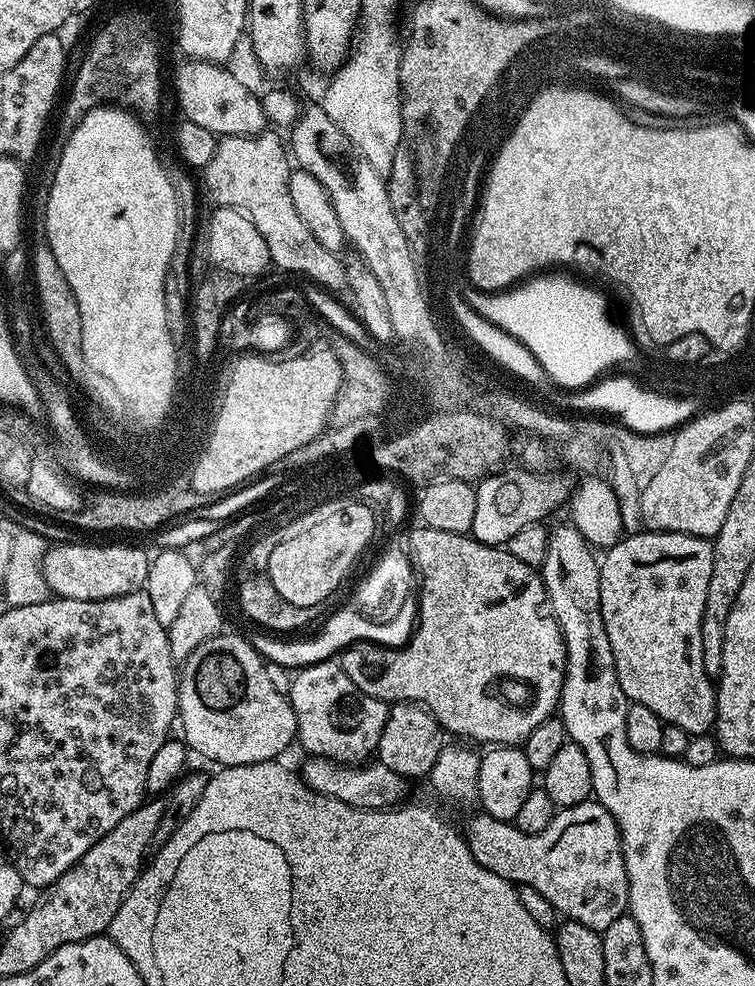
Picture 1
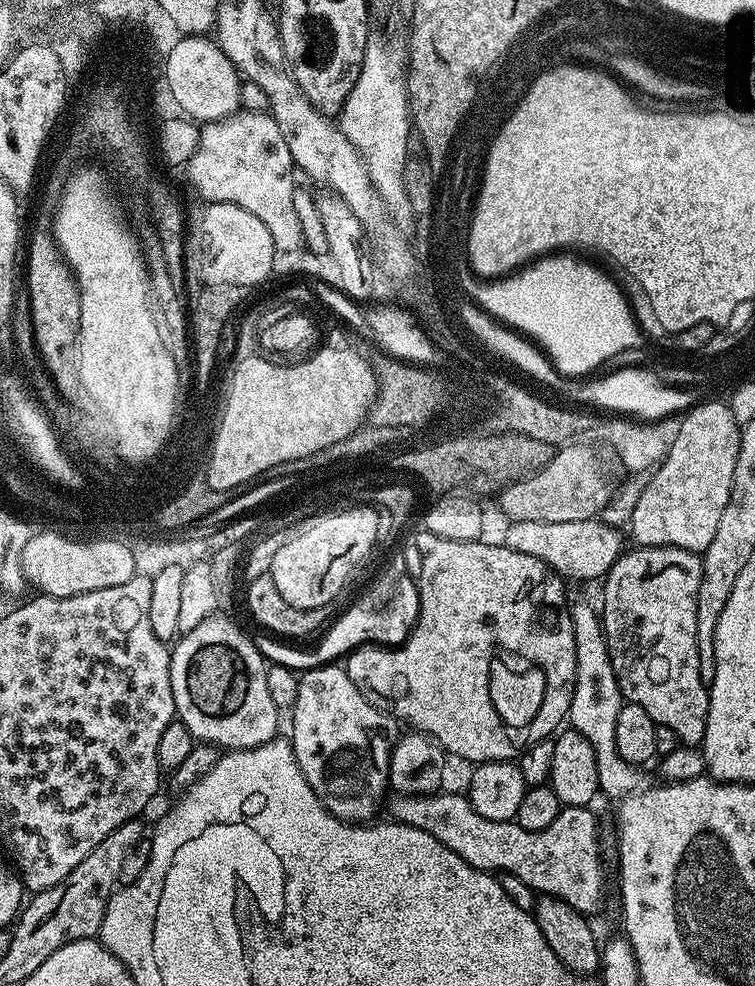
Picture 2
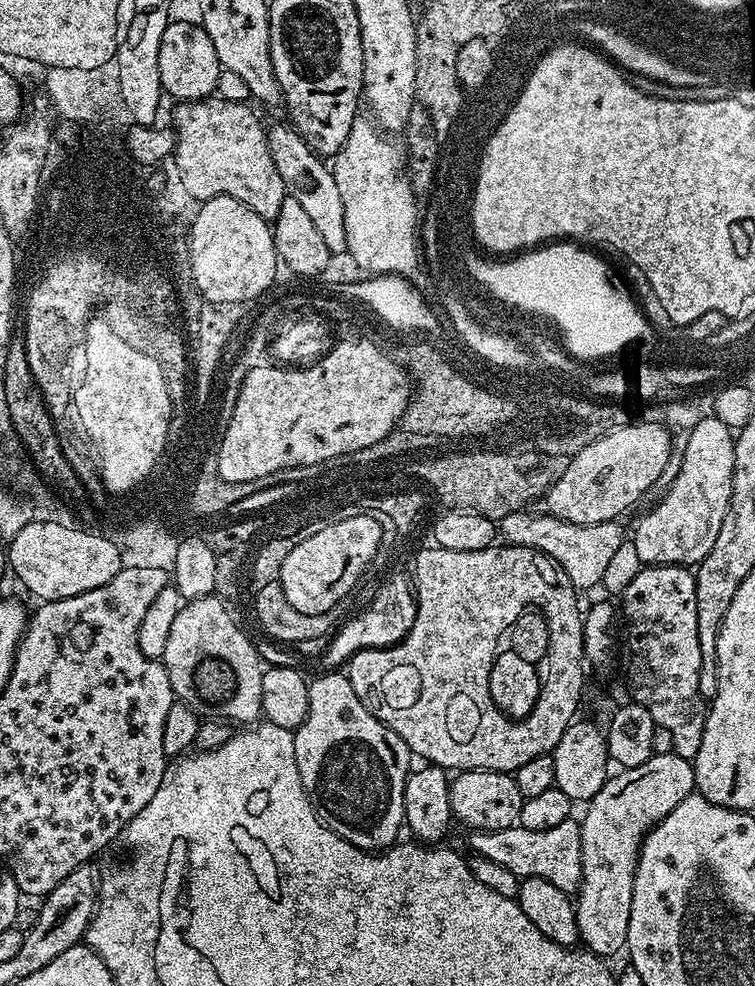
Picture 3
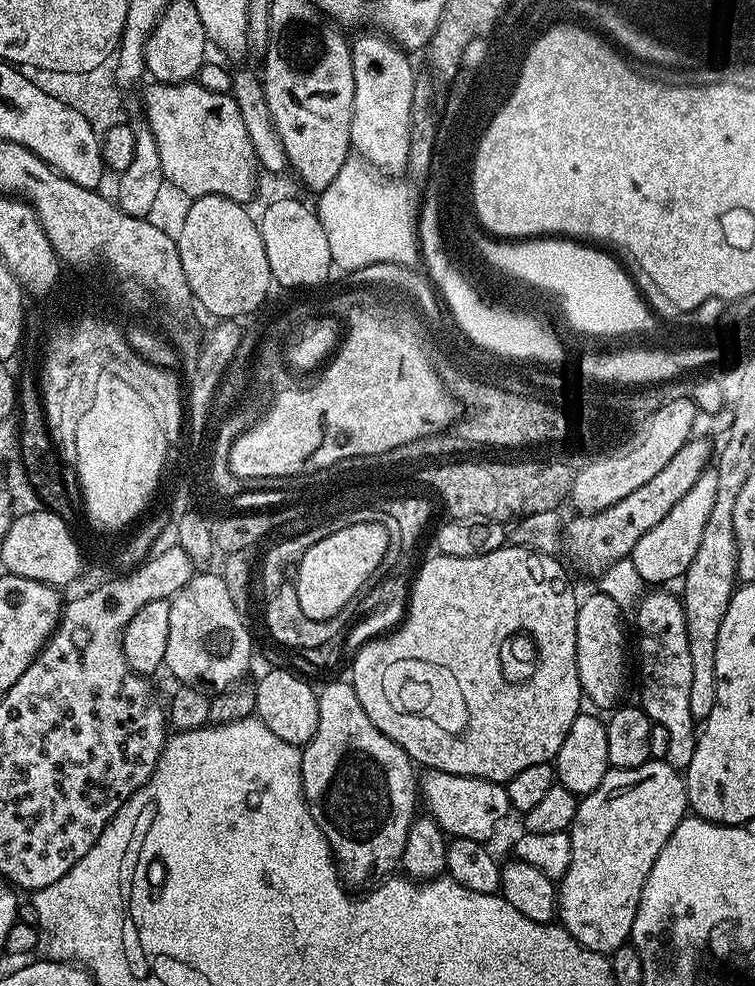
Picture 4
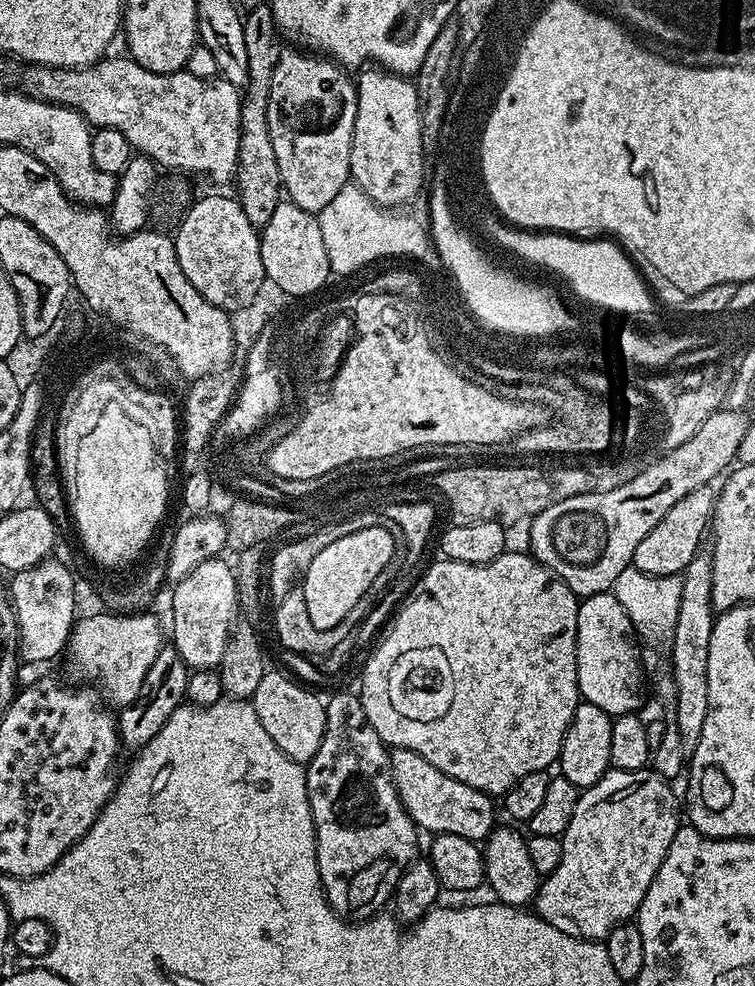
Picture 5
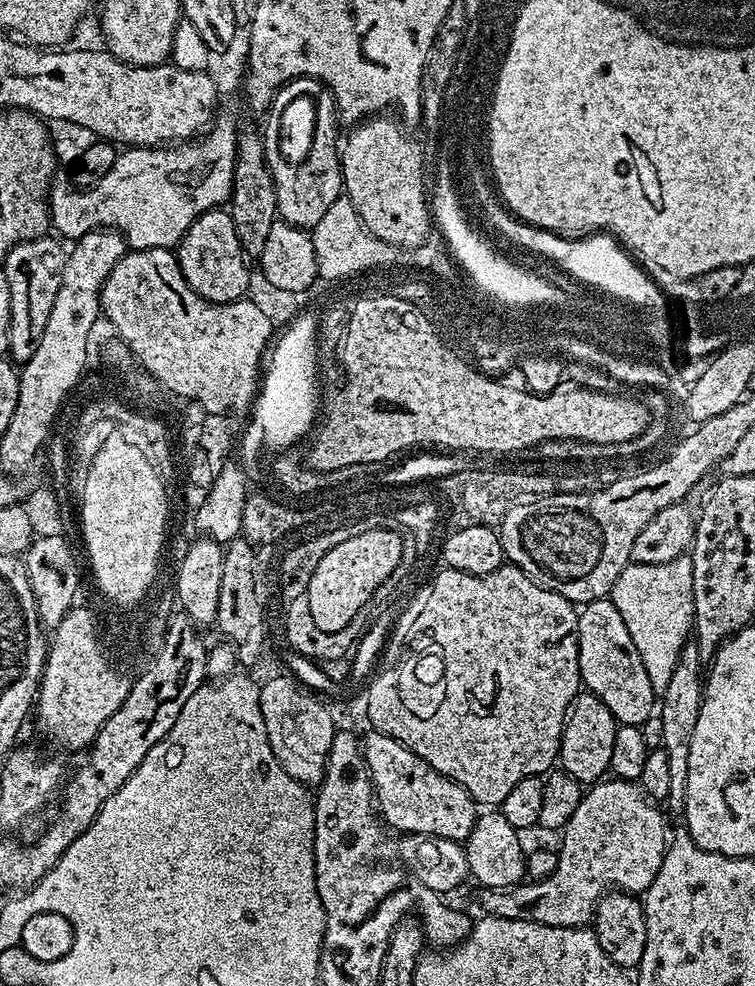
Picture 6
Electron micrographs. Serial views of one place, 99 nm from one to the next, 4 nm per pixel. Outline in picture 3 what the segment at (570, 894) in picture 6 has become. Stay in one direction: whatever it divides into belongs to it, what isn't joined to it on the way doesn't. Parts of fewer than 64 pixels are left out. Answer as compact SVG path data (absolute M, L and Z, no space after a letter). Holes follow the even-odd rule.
M677 752L670 754L654 754L646 762L642 762L642 766L634 766L633 768L625 768L609 775L607 782L602 786L602 790L598 790L598 794L594 794L592 800L587 801L584 812L584 820L579 821L580 826L580 841L582 842L582 878L580 879L580 886L574 896L574 903L576 905L576 921L578 922L578 930L580 931L580 940L585 944L587 951L595 952L601 958L609 958L616 951L623 949L628 942L628 927L630 926L630 898L634 890L634 874L636 873L636 863L640 857L640 845L644 843L644 837L656 827L661 824L666 818L666 814L670 814L670 810L674 810L674 806L678 806L678 802L682 802L686 797L693 795L696 787L696 769L693 761L682 758Z

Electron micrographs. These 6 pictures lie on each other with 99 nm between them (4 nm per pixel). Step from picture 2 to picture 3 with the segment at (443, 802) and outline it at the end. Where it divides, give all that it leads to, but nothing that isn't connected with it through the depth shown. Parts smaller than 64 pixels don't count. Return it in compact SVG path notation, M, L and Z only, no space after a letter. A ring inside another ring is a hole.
M568 819L551 830L526 830L519 826L503 828L497 832L473 831L472 852L478 856L490 858L490 862L498 862L506 866L518 877L533 876L546 878L546 882L554 882L558 890L572 894L579 889L582 878L582 842L580 826L575 819Z

